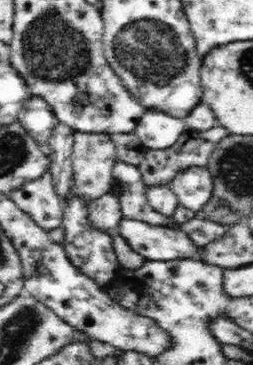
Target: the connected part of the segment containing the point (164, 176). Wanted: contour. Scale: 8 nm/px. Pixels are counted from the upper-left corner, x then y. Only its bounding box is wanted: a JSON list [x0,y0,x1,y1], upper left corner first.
[139,125,231,185]

